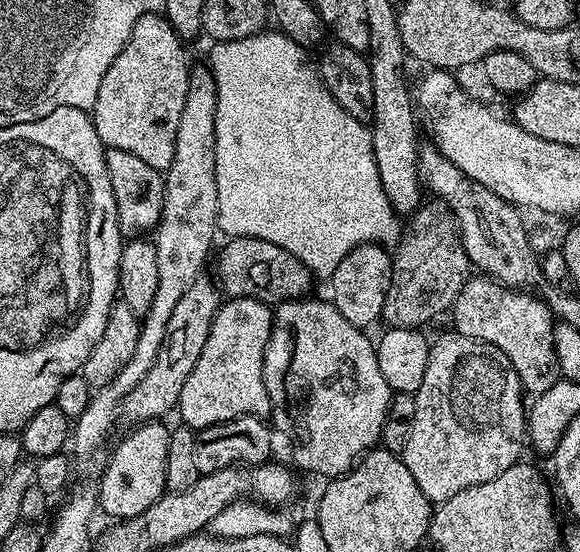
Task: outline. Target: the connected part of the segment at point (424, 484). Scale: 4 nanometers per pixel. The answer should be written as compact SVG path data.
M449 332L430 346L424 383L420 383L414 394L416 419L412 423L412 435L408 435L408 443L400 454L408 471L412 471L412 479L416 479L420 491L424 491L432 503L447 501L468 487L488 483L488 479L496 479L500 471L519 464L522 441L524 445L527 436L528 405L522 402L524 390L512 363L508 363L508 355L463 333Z

